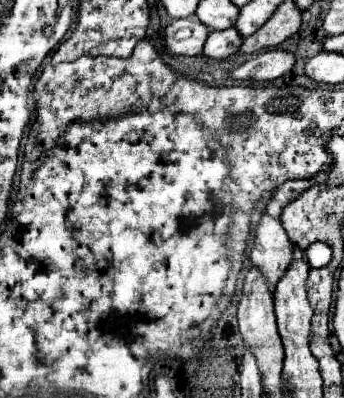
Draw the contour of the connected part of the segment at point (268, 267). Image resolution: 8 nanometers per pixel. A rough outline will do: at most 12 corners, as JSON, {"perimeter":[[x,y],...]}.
{"perimeter":[[266,213],[250,261],[274,291],[292,261],[292,241]]}

